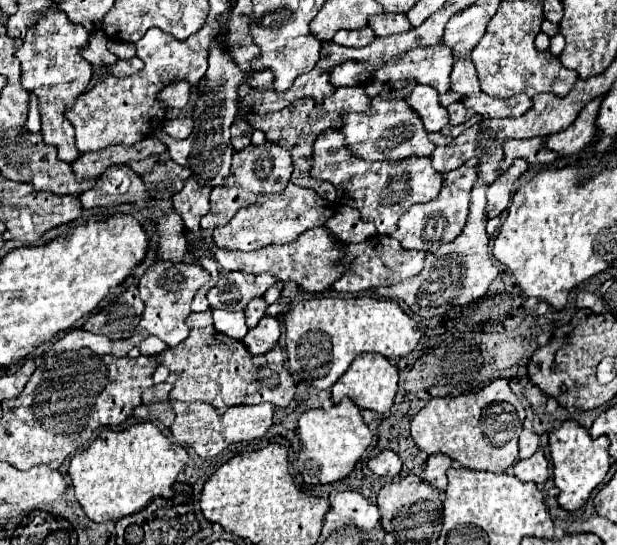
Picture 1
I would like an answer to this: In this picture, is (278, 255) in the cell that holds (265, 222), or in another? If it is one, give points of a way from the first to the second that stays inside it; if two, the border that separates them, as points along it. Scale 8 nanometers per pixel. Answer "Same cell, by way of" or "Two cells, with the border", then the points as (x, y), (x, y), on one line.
Two cells, with the border (234, 250), (254, 251), (264, 248), (264, 246), (286, 245), (287, 243), (295, 242), (304, 232), (311, 230)

